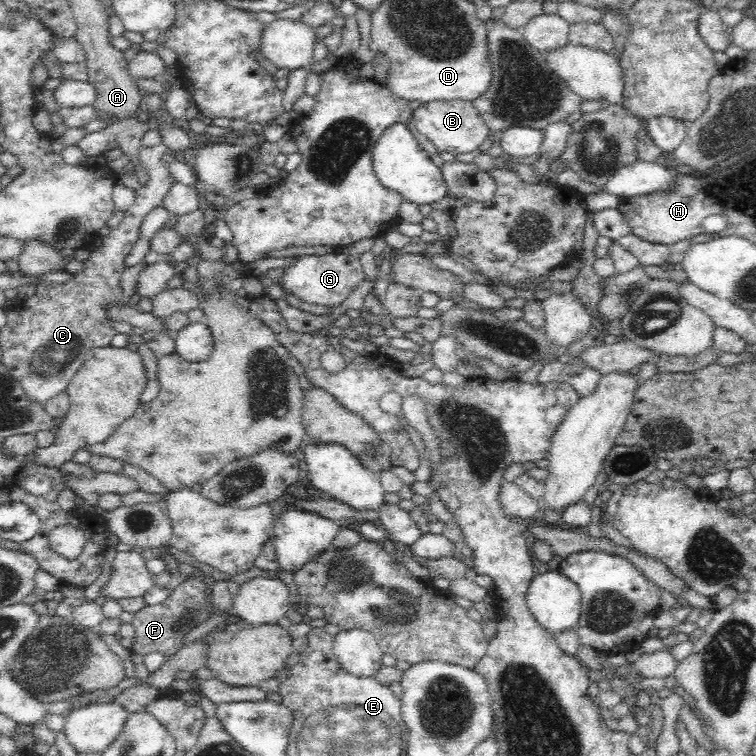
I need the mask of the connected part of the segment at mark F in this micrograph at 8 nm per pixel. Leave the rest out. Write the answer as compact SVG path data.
M192 566L192 572L186 574L178 586L171 589L170 596L158 605L146 605L134 613L131 624L134 637L131 639L131 652L146 656L159 652L165 660L173 657L185 645L184 638L192 628L206 622L214 614L212 587L217 580L212 575Z

